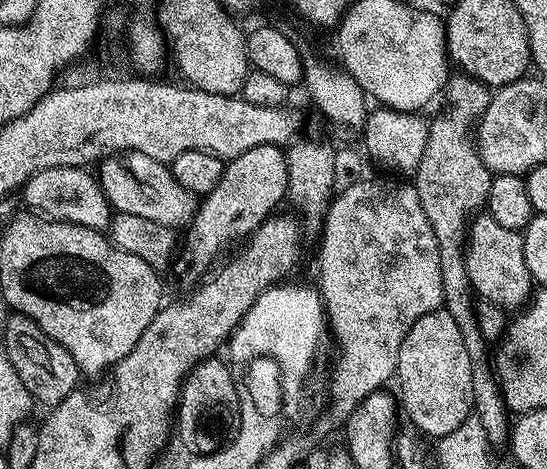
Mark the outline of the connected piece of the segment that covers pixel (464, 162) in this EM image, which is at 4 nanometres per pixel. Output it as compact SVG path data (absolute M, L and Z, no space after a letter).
M449 74L442 92L444 112L428 124L429 137L425 152L422 153L422 161L414 172L414 186L418 201L422 201L422 210L426 213L438 241L442 265L443 310L448 311L450 317L454 317L458 324L458 333L462 333L462 341L466 341L466 353L470 353L474 381L474 415L480 419L490 443L499 445L509 442L510 412L504 404L500 385L496 382L494 367L490 362L489 340L484 339L478 329L474 292L464 260L466 232L470 220L487 204L494 178L493 172L482 161L474 138L474 128L486 113L492 97L490 88L485 83L479 83L473 75Z

